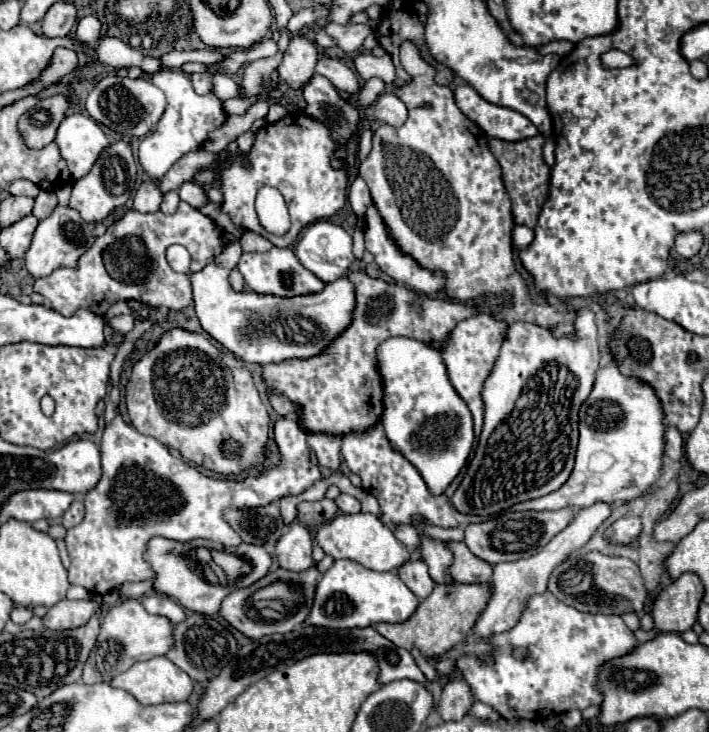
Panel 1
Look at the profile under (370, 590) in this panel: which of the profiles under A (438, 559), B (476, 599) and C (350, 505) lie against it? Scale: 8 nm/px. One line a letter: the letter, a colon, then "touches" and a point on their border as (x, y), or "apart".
A: apart
B: touches (398, 622)
C: apart

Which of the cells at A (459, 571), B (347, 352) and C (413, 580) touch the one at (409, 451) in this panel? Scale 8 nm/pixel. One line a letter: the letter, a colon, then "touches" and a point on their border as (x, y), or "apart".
A: apart
B: touches (376, 362)
C: apart

